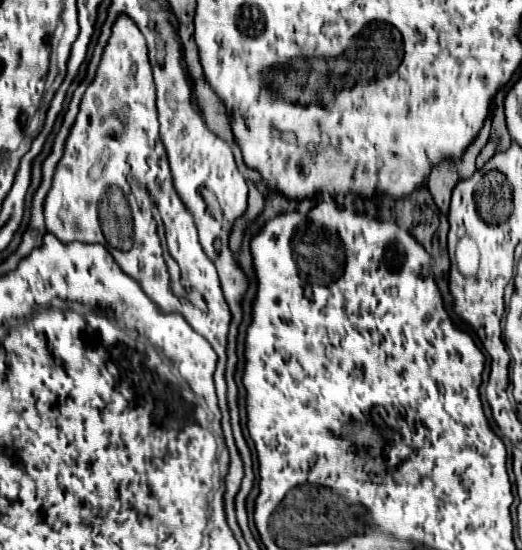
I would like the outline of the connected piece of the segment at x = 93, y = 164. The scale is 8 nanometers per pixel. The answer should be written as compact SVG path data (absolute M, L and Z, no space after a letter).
M120 16L112 28L112 38L108 42L108 46L104 48L104 54L102 54L102 62L98 66L98 72L96 72L96 78L94 82L88 86L86 94L84 94L84 100L80 104L80 114L70 130L70 138L66 140L66 150L64 150L64 156L62 160L58 162L56 166L56 172L54 172L54 184L48 192L48 198L46 198L46 204L44 204L44 216L46 216L46 226L48 226L48 232L52 232L60 242L64 244L70 244L70 242L86 242L86 244L106 244L104 236L102 236L102 230L100 230L100 224L98 224L98 202L100 198L106 194L106 190L110 186L118 186L124 190L124 196L126 200L130 202L130 208L132 208L132 216L134 216L134 258L130 252L122 254L122 258L126 258L122 264L124 272L130 274L130 278L134 278L142 292L156 304L156 308L164 314L170 314L170 312L176 312L176 298L172 294L172 286L170 286L170 278L168 278L168 270L166 270L166 264L164 264L164 258L162 258L162 248L160 248L160 238L158 238L158 232L156 232L156 222L152 218L152 208L150 206L156 206L158 212L160 212L160 218L162 218L162 224L164 224L164 230L166 230L166 246L168 246L168 252L170 256L178 262L180 266L180 276L182 276L182 286L186 290L190 288L196 288L202 298L206 300L208 304L208 320L210 320L210 326L206 326L206 332L208 336L204 336L210 346L214 348L214 352L218 354L218 362L216 362L216 370L214 370L214 382L216 382L216 394L218 394L218 406L220 406L220 412L222 412L222 424L224 424L224 440L226 440L226 446L228 446L228 452L230 452L230 468L228 468L228 474L226 474L226 492L224 492L224 508L226 508L226 518L232 522L232 516L234 516L234 496L240 488L240 482L242 482L242 476L244 476L244 470L242 470L242 462L240 462L240 456L238 456L238 450L234 446L234 438L232 438L232 428L230 428L230 416L228 416L228 406L226 406L226 382L224 382L224 366L226 366L226 330L228 330L228 324L230 324L230 312L228 312L228 306L226 306L226 300L222 298L222 290L218 286L218 274L216 274L216 268L212 264L212 260L204 254L200 242L198 242L198 230L196 230L196 224L194 224L194 218L192 218L192 212L182 204L182 200L178 198L178 192L174 190L174 184L172 184L172 172L170 172L170 166L168 166L168 156L166 156L166 150L164 150L164 144L162 144L162 138L160 138L160 132L158 132L158 110L156 110L156 88L154 88L154 80L152 80L152 68L150 68L150 62L148 62L148 50L146 50L146 40L142 36L142 32L130 22L130 18L126 16Z

